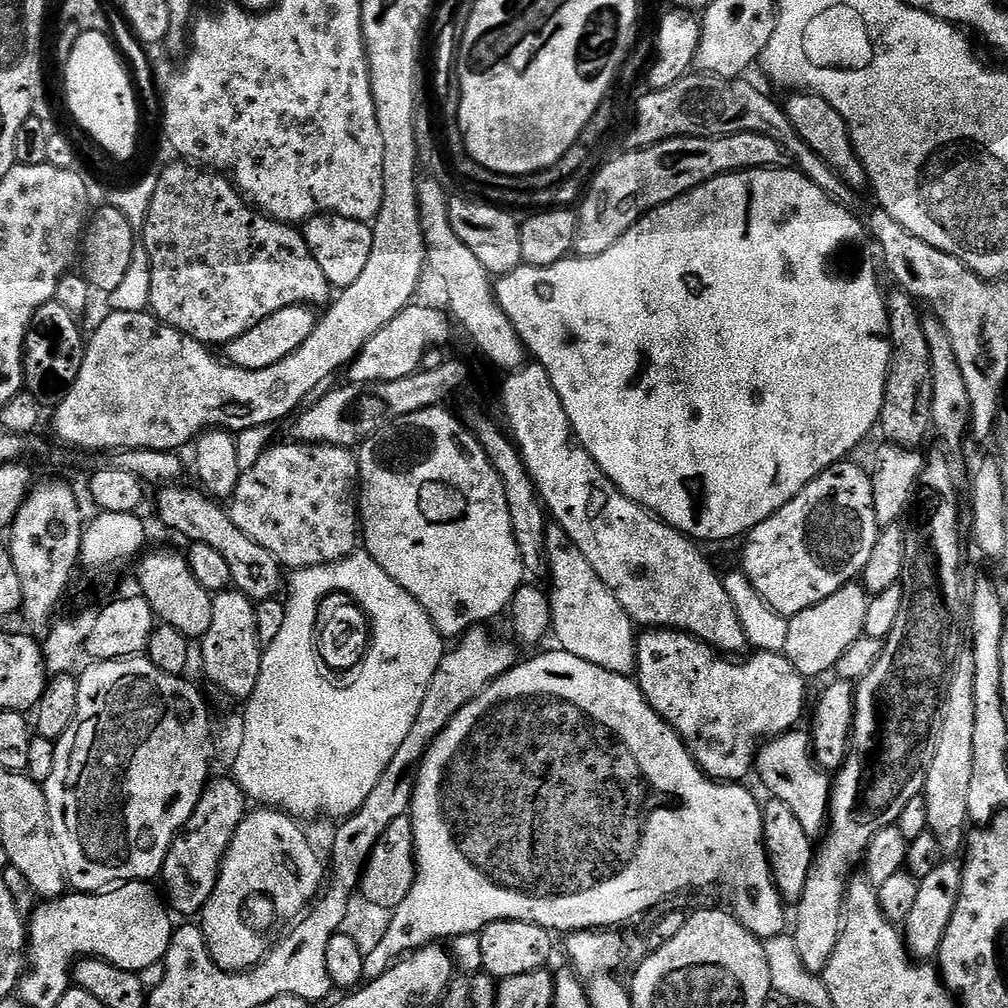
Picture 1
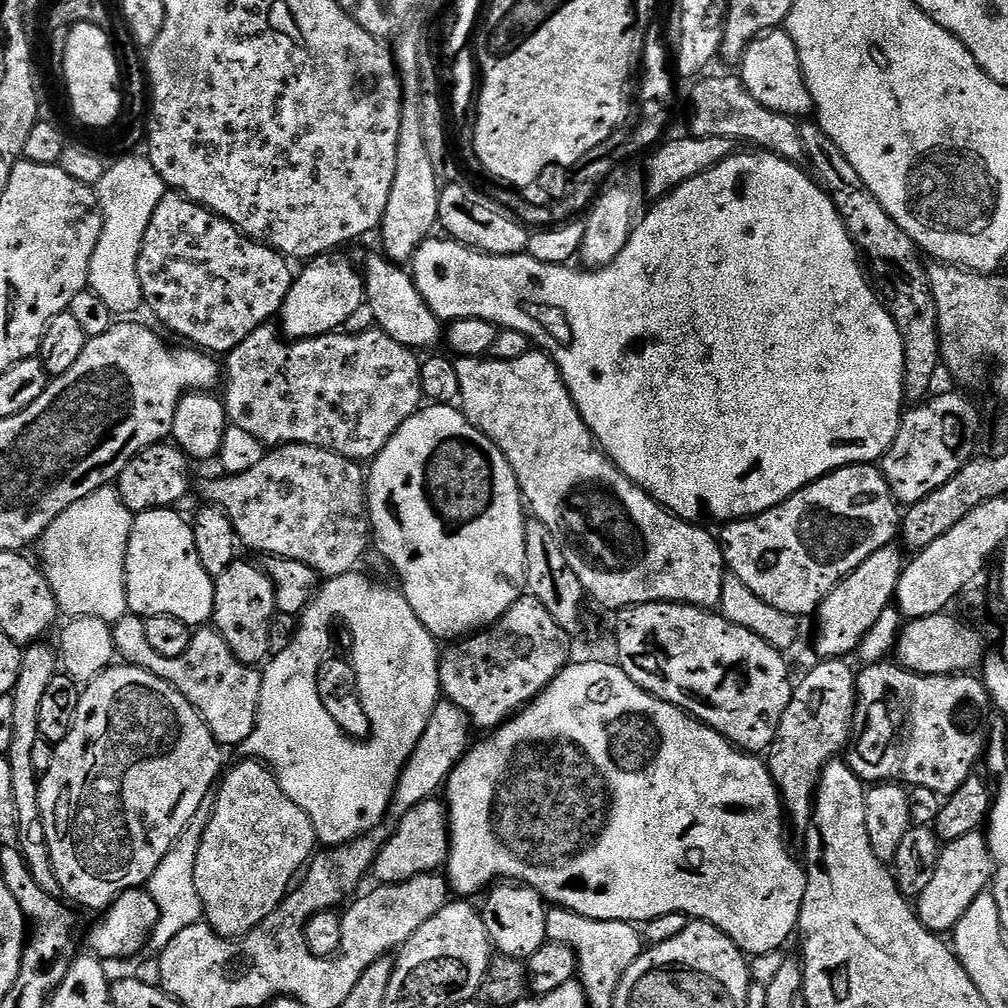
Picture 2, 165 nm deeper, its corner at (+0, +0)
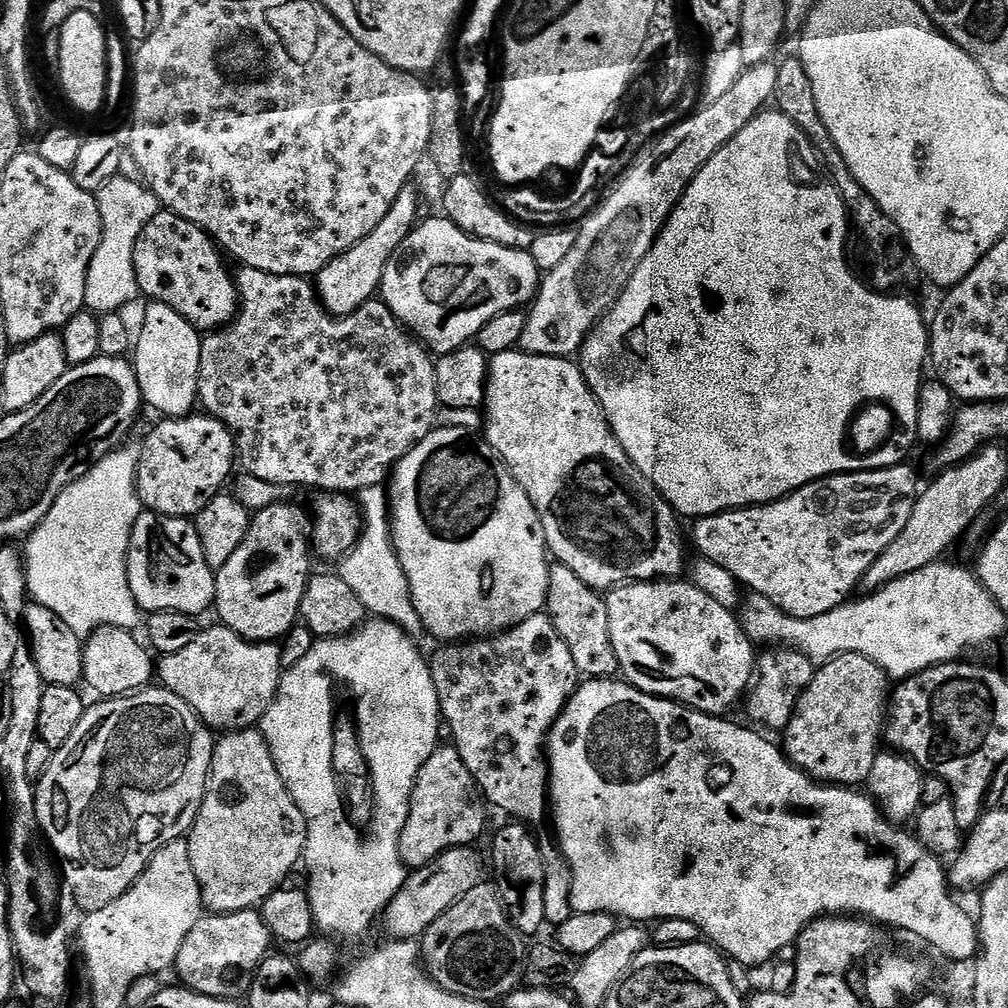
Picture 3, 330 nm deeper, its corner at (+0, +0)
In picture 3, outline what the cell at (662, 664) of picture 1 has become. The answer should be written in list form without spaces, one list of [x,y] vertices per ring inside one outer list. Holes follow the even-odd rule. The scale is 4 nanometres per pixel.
[[[680,578],[642,580],[622,584],[611,589],[606,596],[606,614],[610,618],[610,642],[614,642],[614,654],[618,654],[620,672],[627,683],[633,684],[638,690],[651,696],[662,696],[666,700],[674,700],[686,708],[695,708],[696,711],[704,712],[708,716],[723,717],[736,703],[737,707],[745,699],[754,680],[758,652],[748,635],[742,630],[737,613],[733,609],[718,606],[718,602],[714,602],[714,598],[710,598],[710,594],[702,594],[702,590],[698,590],[695,584],[691,582],[683,584],[682,581],[683,579]]]

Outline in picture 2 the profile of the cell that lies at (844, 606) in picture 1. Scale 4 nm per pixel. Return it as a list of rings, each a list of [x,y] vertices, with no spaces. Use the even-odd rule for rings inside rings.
[[[890,543],[870,554],[870,558],[866,558],[858,570],[834,586],[834,590],[830,590],[828,597],[820,603],[820,610],[814,616],[817,657],[825,660],[851,657],[851,652],[853,655],[859,649],[862,638],[866,638],[870,626],[874,626],[874,622],[878,622],[878,618],[882,618],[882,614],[895,601],[898,582],[906,563],[905,553],[896,547],[895,543]]]

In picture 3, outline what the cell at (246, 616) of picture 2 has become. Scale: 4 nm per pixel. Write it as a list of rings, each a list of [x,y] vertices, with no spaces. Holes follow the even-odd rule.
[[[268,504],[260,513],[251,517],[246,538],[242,546],[216,572],[216,599],[214,612],[220,615],[219,623],[225,628],[234,630],[242,638],[257,642],[279,641],[297,623],[300,615],[302,594],[308,585],[308,577],[313,575],[313,553],[310,551],[310,540],[306,528],[300,523],[306,516],[288,504]]]

